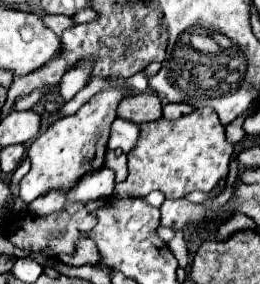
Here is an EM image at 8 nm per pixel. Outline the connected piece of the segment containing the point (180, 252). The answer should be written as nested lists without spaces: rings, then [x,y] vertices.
[[[176,230],[175,232],[175,237],[171,240],[171,243],[167,243],[167,246],[178,260],[179,266],[185,268],[190,262],[189,251],[183,232],[180,230]]]

